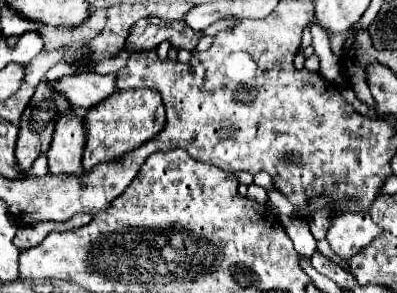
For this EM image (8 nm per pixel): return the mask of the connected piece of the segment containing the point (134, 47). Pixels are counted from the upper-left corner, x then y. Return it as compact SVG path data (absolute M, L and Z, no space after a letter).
M143 18L129 30L125 50L127 52L155 50L161 42L169 42L175 50L181 50L181 48L193 50L199 40L201 40L201 34L193 32L183 20L165 22L159 18Z

